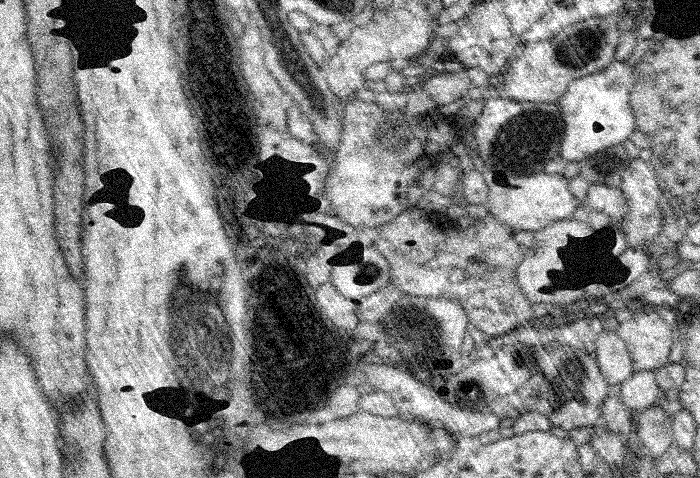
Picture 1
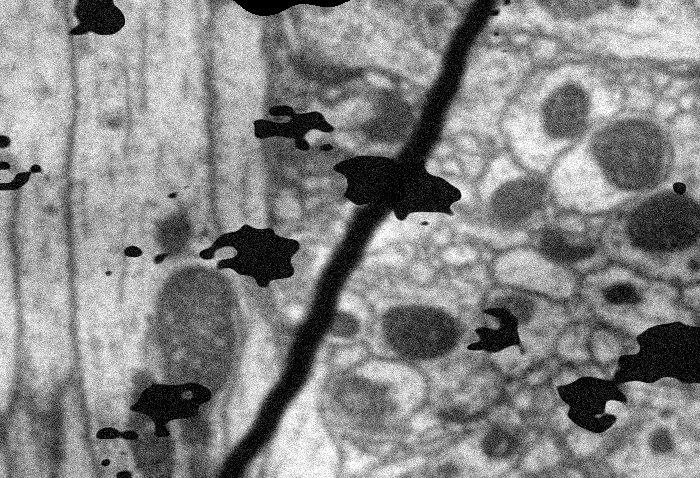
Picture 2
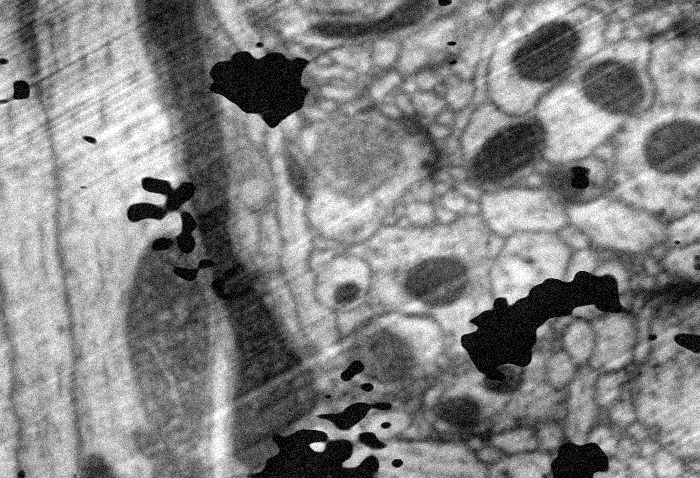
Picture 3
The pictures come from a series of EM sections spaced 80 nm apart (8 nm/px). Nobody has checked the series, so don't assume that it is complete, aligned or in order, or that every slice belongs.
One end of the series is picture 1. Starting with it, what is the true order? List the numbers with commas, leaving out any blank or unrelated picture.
1, 3, 2

